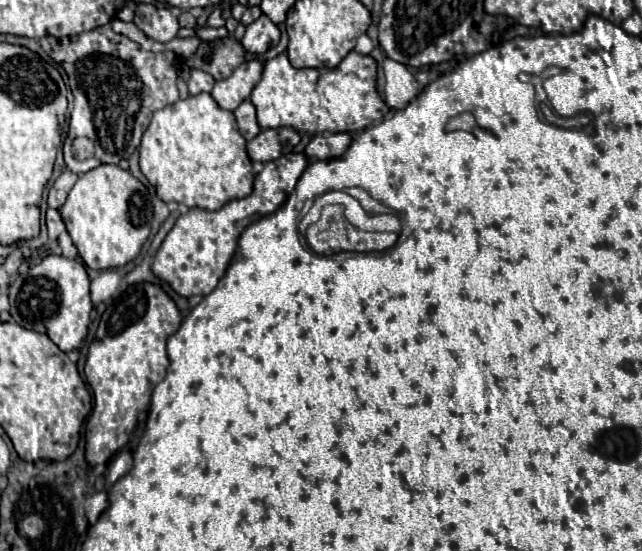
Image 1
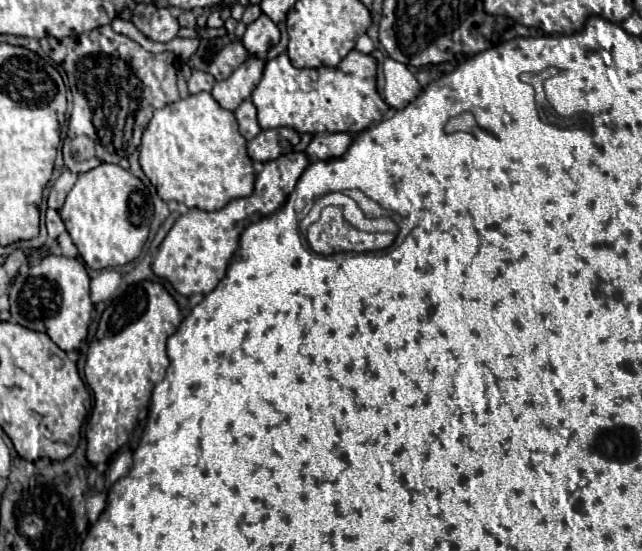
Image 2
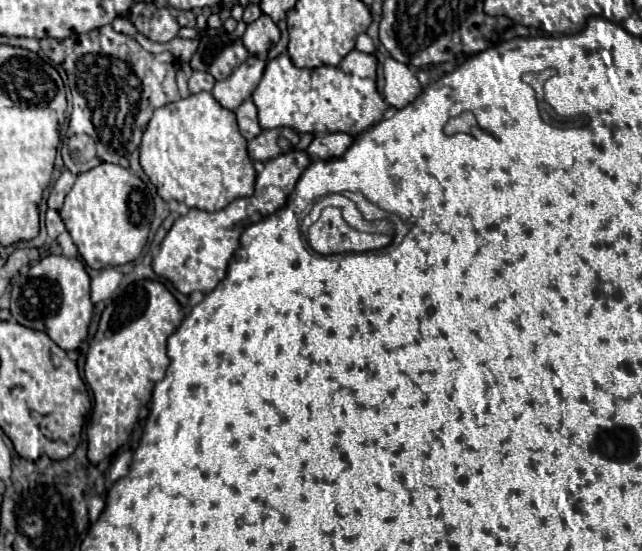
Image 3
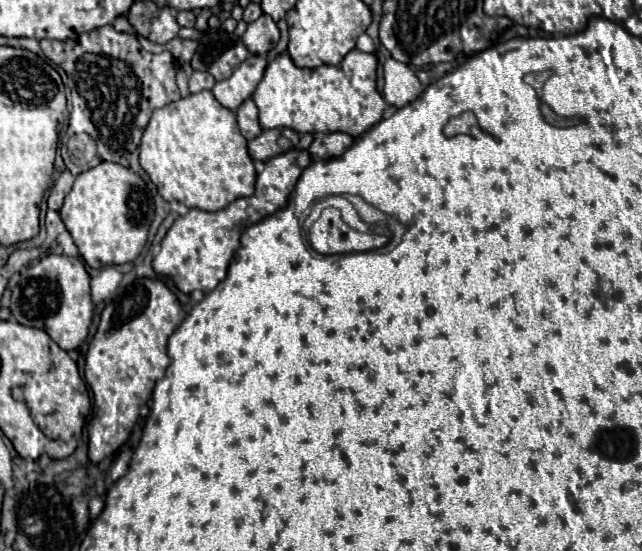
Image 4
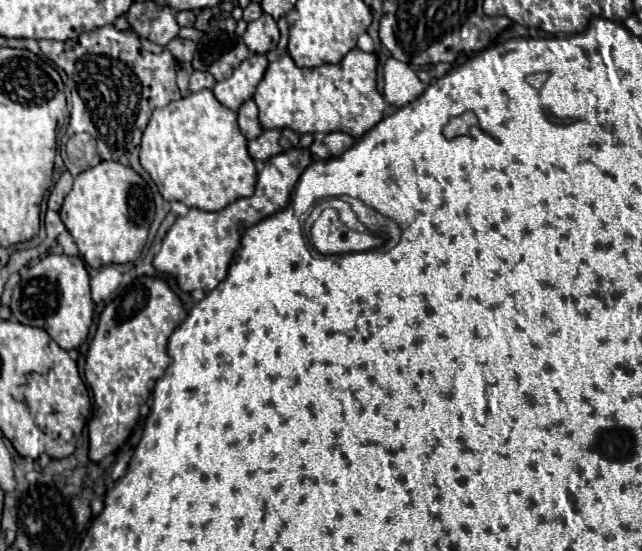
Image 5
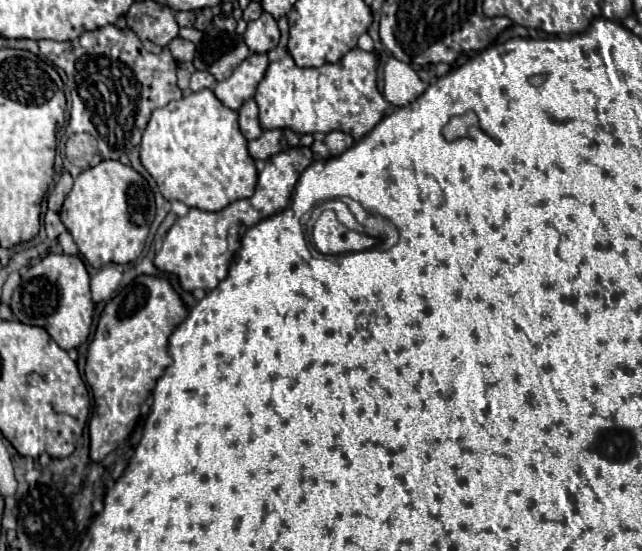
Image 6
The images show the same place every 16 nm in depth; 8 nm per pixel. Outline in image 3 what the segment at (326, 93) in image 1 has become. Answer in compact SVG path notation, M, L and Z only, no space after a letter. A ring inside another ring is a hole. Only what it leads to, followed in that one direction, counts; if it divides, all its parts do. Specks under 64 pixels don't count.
M352 50L342 60L342 66L320 66L320 68L296 68L290 56L284 52L278 58L270 60L258 88L252 94L252 100L258 108L260 126L266 128L292 128L296 132L346 132L350 136L358 136L368 130L372 124L384 118L386 102L376 90L376 56L364 54L360 50Z

